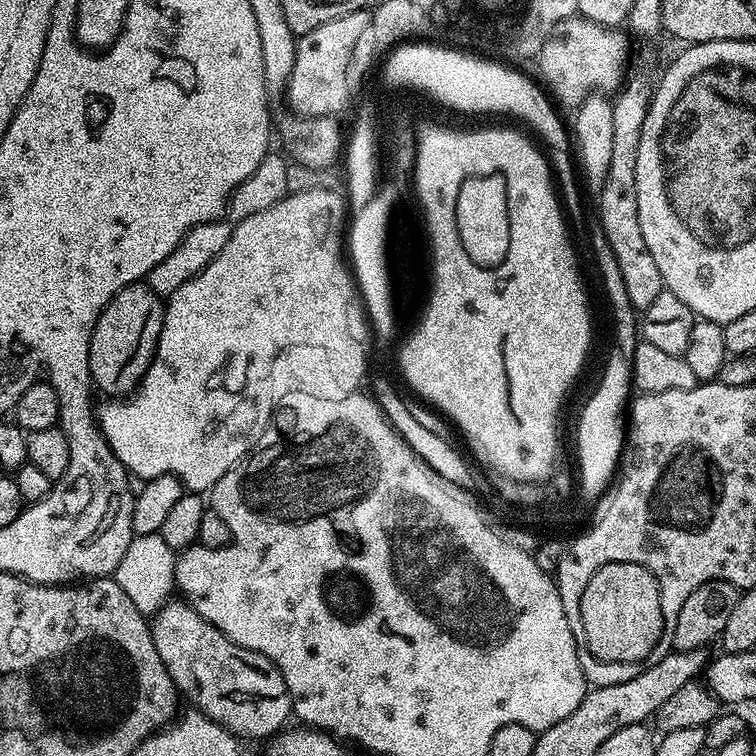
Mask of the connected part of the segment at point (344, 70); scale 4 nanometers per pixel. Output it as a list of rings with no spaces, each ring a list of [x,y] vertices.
[[[361,10],[358,12],[351,12],[342,18],[334,18],[334,22],[326,22],[326,26],[318,26],[314,30],[310,30],[310,34],[299,37],[296,42],[296,53],[294,54],[294,70],[290,70],[290,78],[288,79],[288,87],[286,89],[286,97],[288,96],[288,104],[293,113],[298,116],[335,116],[341,115],[340,111],[347,106],[352,100],[352,84],[348,81],[348,72],[350,76],[350,69],[352,68],[352,51],[358,42],[358,38],[362,38],[362,30],[366,30],[368,21],[370,19],[367,11]]]

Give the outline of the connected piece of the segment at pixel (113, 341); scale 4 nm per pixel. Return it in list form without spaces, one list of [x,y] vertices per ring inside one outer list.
[[[146,282],[131,284],[122,290],[107,304],[94,326],[94,334],[90,338],[90,354],[88,355],[88,373],[92,375],[92,383],[100,388],[108,398],[124,398],[136,391],[136,387],[143,381],[150,362],[156,357],[158,338],[162,334],[164,325],[165,301]]]

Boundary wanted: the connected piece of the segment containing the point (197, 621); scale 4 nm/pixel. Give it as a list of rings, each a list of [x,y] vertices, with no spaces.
[[[180,598],[169,599],[168,603],[163,604],[159,612],[151,617],[150,627],[154,646],[158,646],[158,658],[162,658],[170,678],[176,684],[177,693],[192,703],[189,705],[206,713],[211,720],[235,736],[249,736],[252,740],[260,740],[263,736],[275,737],[289,723],[288,716],[290,720],[293,715],[292,696],[288,693],[282,674],[272,665],[270,658],[254,650],[246,650],[246,646],[237,646],[230,638],[226,638],[226,634],[222,634],[222,630],[206,623],[202,614],[198,614]]]

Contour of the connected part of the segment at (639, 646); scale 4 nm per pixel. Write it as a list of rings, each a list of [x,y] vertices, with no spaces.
[[[638,563],[606,564],[594,572],[583,596],[594,598],[596,620],[592,620],[592,638],[590,632],[586,632],[586,642],[596,660],[618,661],[620,664],[645,661],[664,629],[661,592],[650,570]]]

